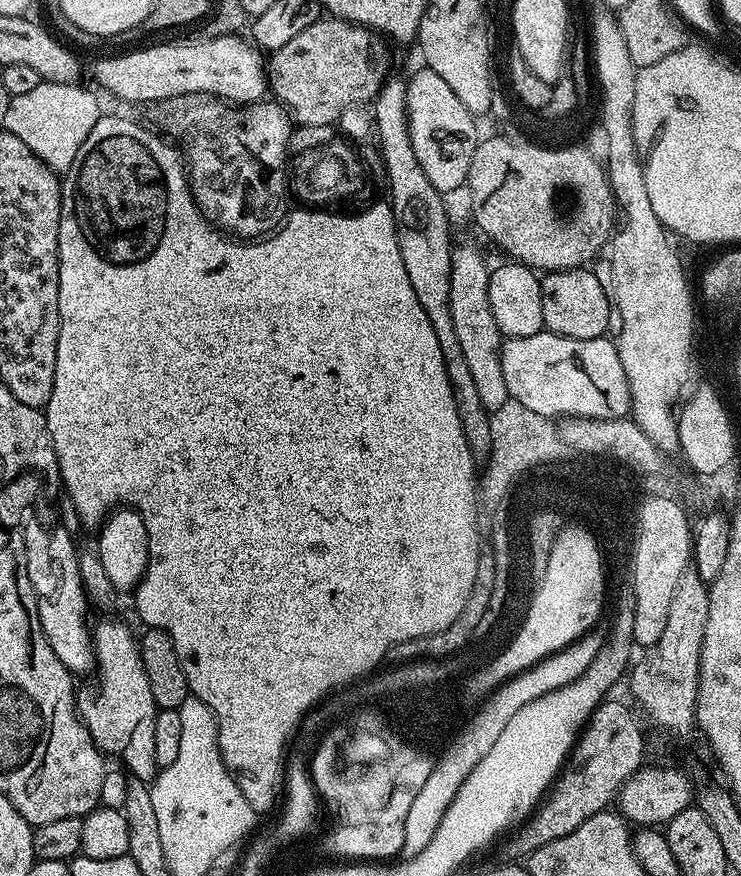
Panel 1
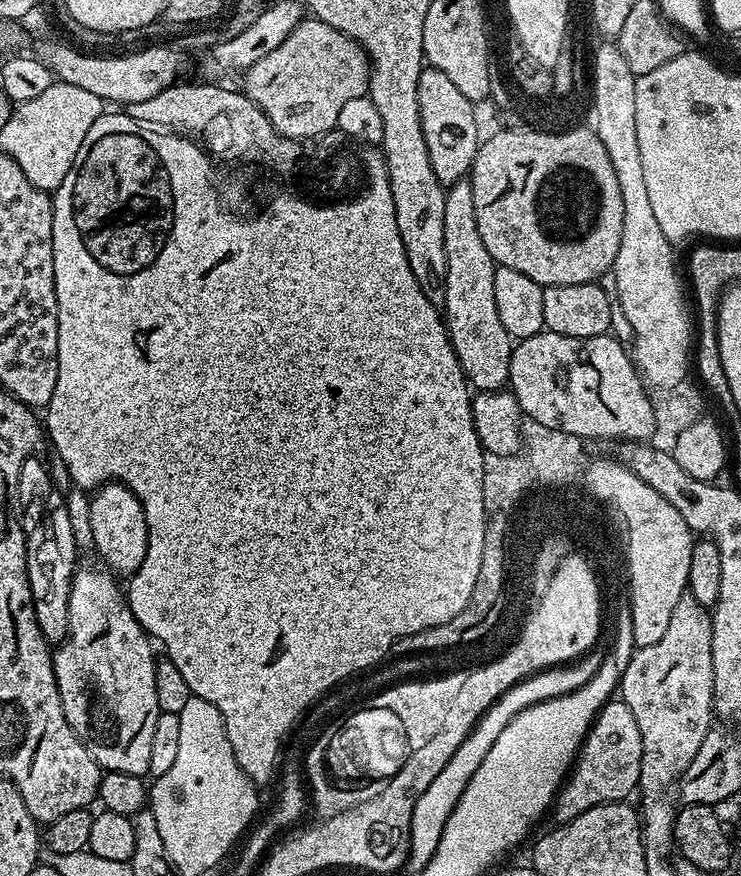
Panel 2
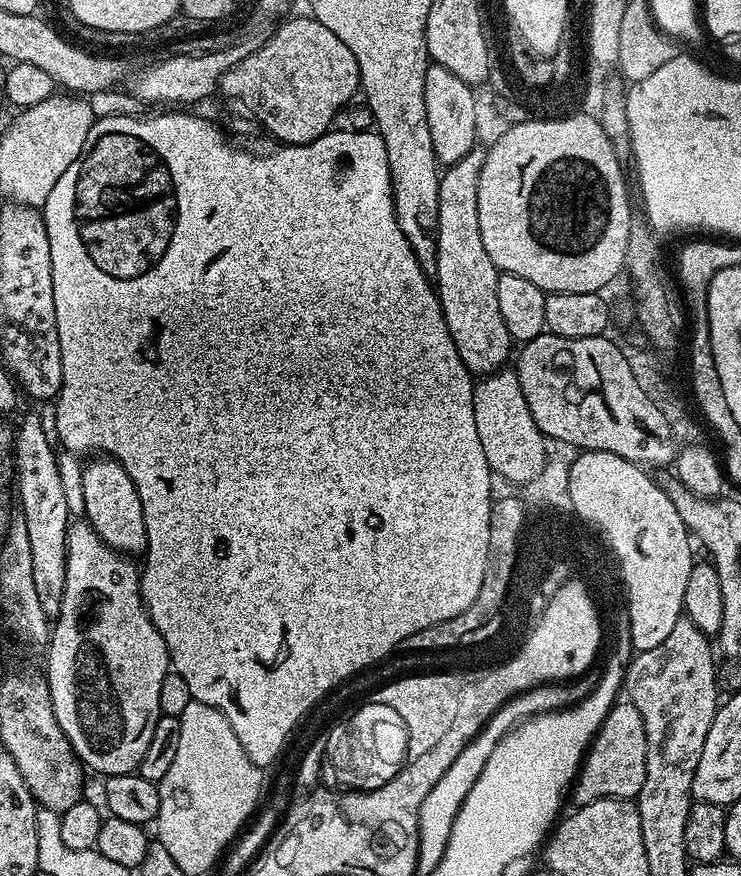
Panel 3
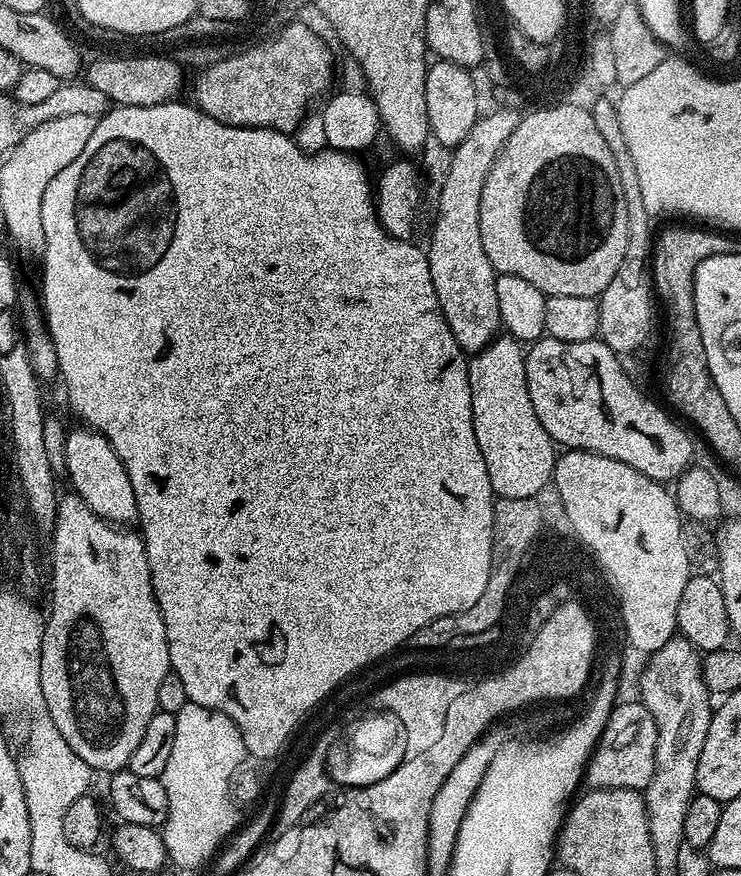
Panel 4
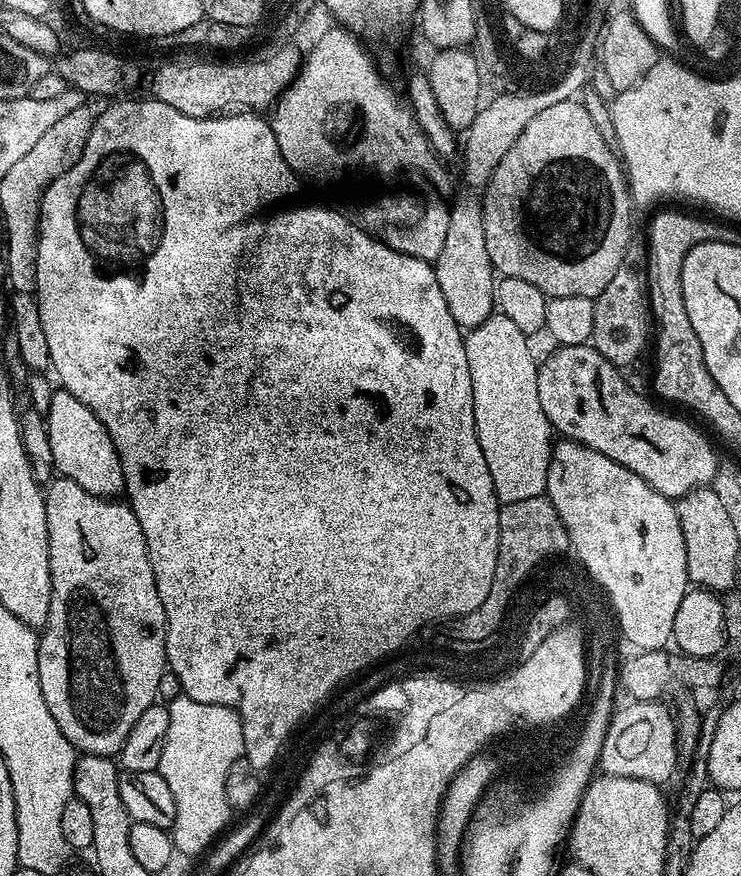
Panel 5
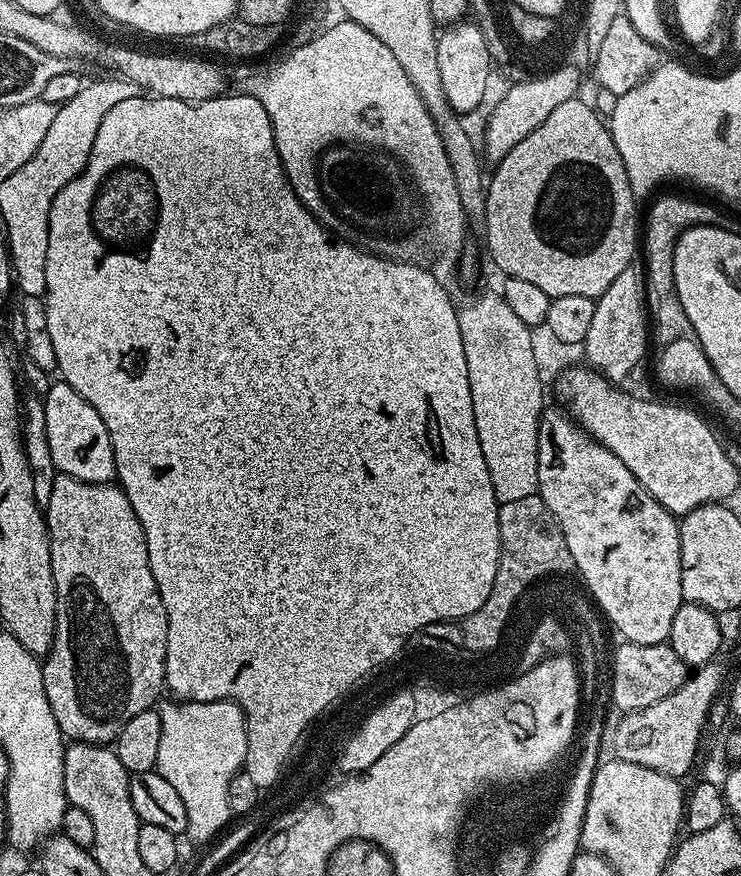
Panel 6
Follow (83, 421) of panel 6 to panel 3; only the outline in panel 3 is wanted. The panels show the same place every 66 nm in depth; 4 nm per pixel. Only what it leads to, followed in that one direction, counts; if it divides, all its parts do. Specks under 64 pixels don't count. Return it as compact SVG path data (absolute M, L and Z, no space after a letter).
M92 458L83 465L82 485L85 499L83 519L116 552L133 554L143 553L148 546L146 538L146 518L142 514L142 498L126 474L126 470L111 458Z

